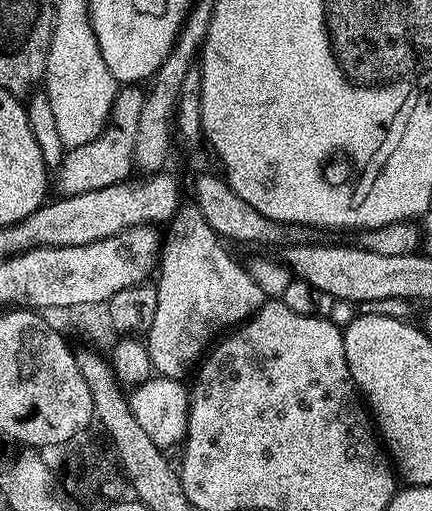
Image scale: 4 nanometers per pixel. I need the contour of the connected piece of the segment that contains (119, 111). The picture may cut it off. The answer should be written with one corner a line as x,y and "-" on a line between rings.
124,84
117,89
116,99
112,105
112,113
109,114
107,123
99,136
81,146
73,146
64,155
60,169
55,171
54,186
61,195
69,194
78,196
82,192
94,192
98,188
110,188
110,184
127,182
133,177
136,164
136,141
138,140
138,122
142,117
142,106
144,104
145,91
139,90
139,85

